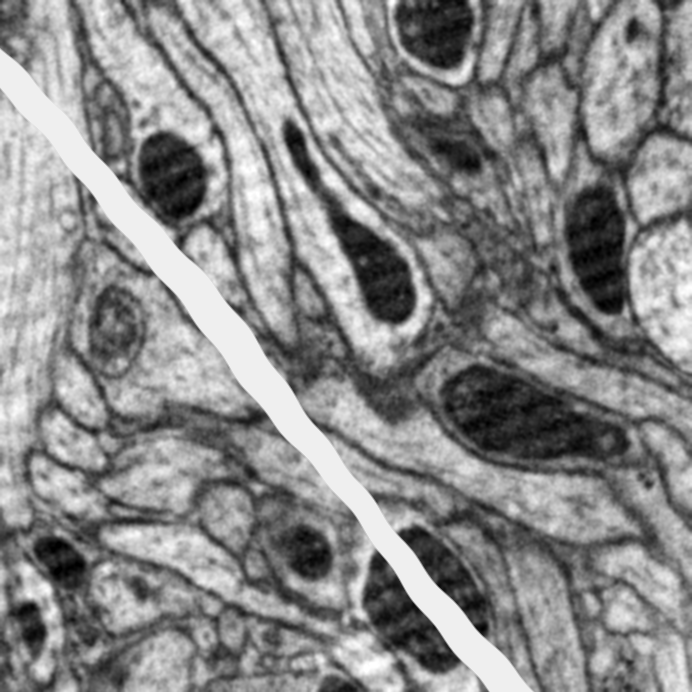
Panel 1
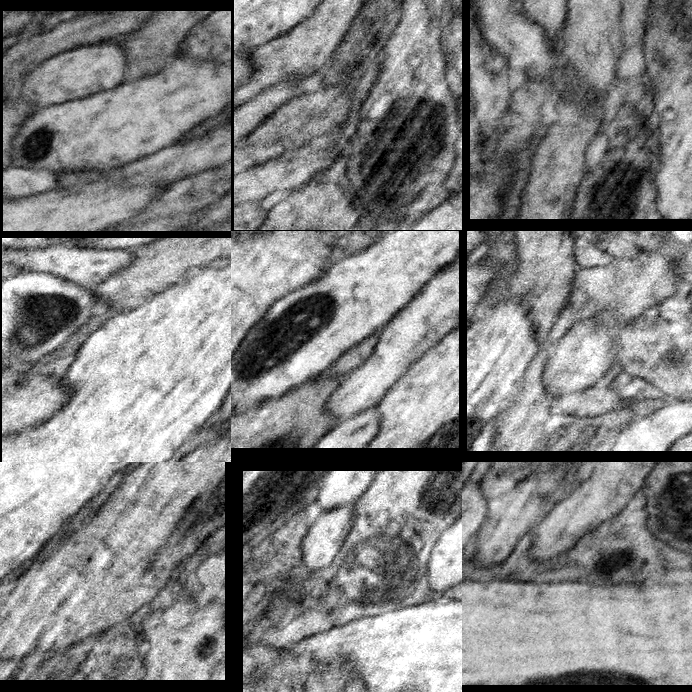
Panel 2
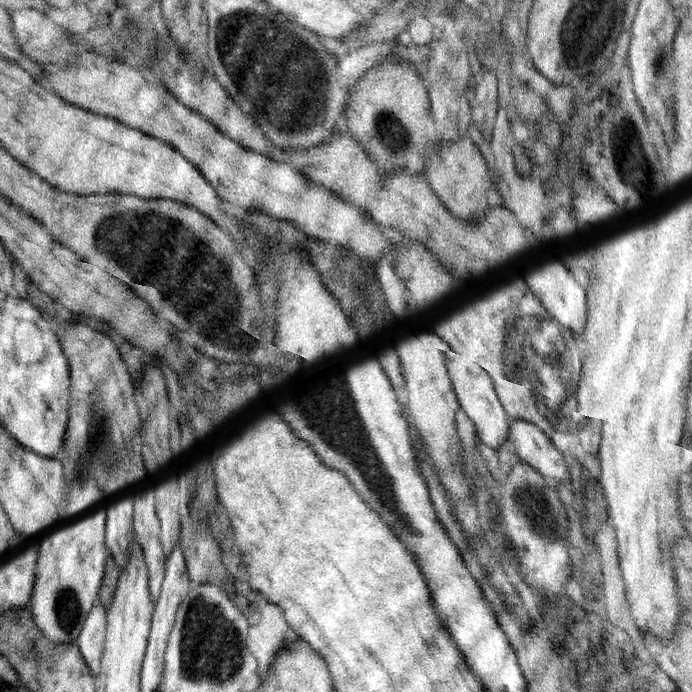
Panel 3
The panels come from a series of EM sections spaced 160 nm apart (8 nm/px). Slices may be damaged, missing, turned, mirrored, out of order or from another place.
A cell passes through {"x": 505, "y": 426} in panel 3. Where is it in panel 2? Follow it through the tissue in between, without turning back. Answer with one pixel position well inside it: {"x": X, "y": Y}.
{"x": 341, "y": 483}

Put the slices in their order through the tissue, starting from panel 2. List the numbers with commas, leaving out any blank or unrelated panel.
2, 3, 1

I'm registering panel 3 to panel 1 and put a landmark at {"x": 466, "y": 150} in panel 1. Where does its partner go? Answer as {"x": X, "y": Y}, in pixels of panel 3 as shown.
{"x": 202, "y": 530}

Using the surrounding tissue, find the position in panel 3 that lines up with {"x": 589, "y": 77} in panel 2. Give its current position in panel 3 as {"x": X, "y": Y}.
{"x": 142, "y": 47}

